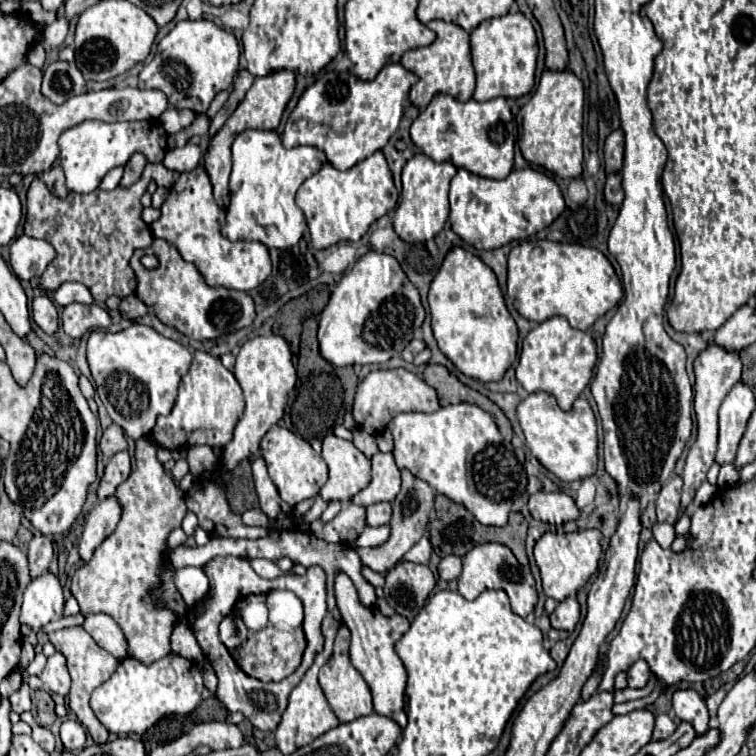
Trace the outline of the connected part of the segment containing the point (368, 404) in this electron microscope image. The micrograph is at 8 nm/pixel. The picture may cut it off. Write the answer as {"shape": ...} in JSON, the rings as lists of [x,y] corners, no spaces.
{"shape":[[[377,369],[371,371],[357,387],[355,393],[355,405],[353,405],[353,419],[357,427],[369,435],[379,435],[387,423],[397,417],[403,411],[423,411],[433,413],[439,409],[437,393],[433,387],[429,387],[423,379],[419,379],[415,373],[409,373],[407,369]]]}

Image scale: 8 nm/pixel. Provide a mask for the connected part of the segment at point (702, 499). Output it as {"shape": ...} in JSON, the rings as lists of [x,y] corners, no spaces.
{"shape":[[[707,481],[697,489],[697,497],[695,497],[695,505],[699,505],[699,503],[709,503],[711,499],[713,499],[713,495],[715,495],[715,487],[713,485],[709,485]]]}

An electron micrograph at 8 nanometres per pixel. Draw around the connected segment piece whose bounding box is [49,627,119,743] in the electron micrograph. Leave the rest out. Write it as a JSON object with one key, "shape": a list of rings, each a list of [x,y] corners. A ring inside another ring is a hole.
{"shape":[[[67,627],[67,629],[59,629],[49,633],[49,641],[53,643],[53,647],[65,655],[67,659],[67,669],[71,675],[71,689],[69,689],[69,709],[75,713],[77,721],[87,729],[87,733],[93,737],[95,743],[105,743],[109,737],[109,731],[101,725],[101,721],[95,717],[95,713],[89,707],[89,697],[91,691],[95,687],[99,687],[103,681],[107,681],[111,677],[111,673],[117,669],[119,661],[111,655],[105,653],[105,649],[101,649],[93,637],[89,637],[89,633],[83,627]]]}

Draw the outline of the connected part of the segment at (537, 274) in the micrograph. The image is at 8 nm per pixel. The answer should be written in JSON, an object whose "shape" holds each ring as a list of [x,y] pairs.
{"shape":[[[523,241],[517,247],[511,249],[507,263],[507,295],[513,299],[515,309],[529,321],[543,323],[549,317],[561,315],[565,317],[575,329],[587,331],[599,317],[603,317],[609,309],[613,309],[621,297],[623,287],[621,281],[609,263],[609,259],[593,249],[585,247],[581,243],[563,243],[553,241]]]}

